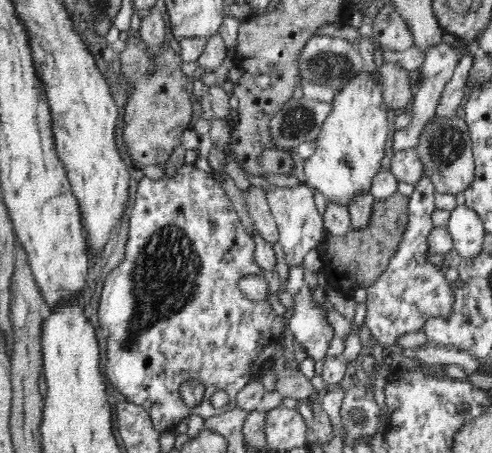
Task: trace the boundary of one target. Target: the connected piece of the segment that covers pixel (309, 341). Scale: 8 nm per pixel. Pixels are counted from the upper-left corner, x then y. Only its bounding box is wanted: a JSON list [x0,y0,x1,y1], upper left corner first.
[286,267,335,363]

